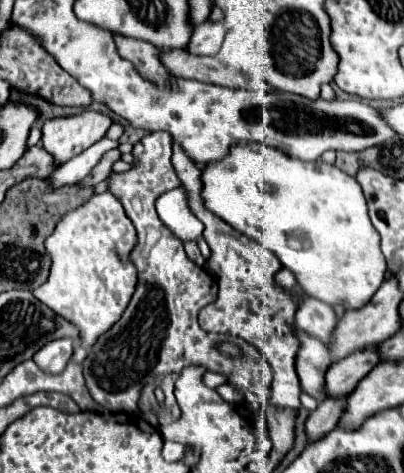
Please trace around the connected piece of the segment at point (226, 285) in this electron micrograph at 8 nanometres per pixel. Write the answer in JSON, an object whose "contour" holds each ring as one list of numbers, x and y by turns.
{"contour":[[174,142,174,154,172,154,172,166,180,178,180,186,186,190,188,206,192,214,204,224,204,238,210,246,210,258,206,260,206,270,216,278,218,282,218,300,210,306,206,306,200,312,200,326,206,332,216,334,228,334,244,338,246,342,254,344,272,364,274,368,274,380,270,386,270,406,274,408,300,408,300,382,294,370,294,356,300,348,298,338,294,338,294,312,298,308,296,294,288,294,280,290,274,282,274,274,280,270,278,258,268,252,262,244,254,242,252,238,240,234,232,226,228,226,224,220,212,216,204,206,200,198,200,170,194,166,194,162,180,150,180,146]]}

